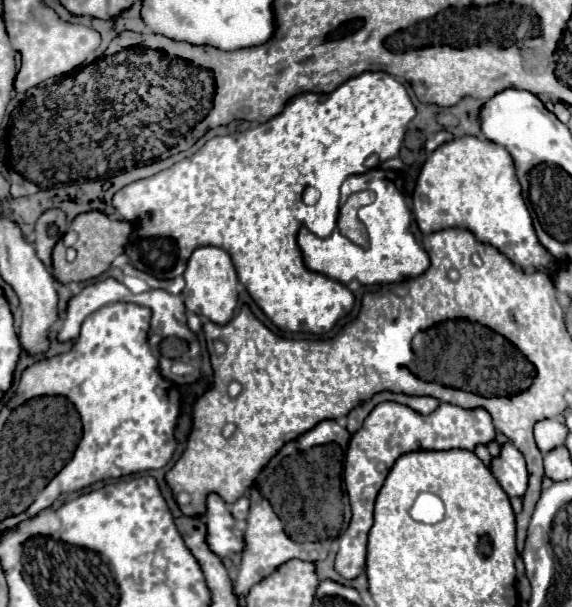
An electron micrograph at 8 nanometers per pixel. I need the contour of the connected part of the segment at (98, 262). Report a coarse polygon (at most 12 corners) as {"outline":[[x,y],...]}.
{"outline":[[100,212],[72,220],[74,262],[60,242],[52,252],[62,284],[98,278],[122,248],[132,224]]}

